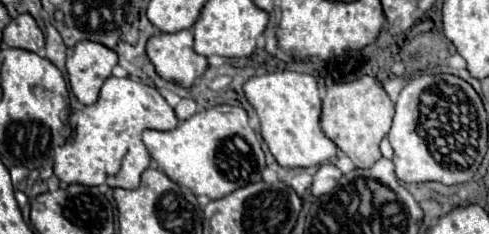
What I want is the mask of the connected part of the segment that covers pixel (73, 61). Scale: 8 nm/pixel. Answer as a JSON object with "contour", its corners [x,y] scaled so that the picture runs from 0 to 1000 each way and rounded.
{"contour":[[[170,171],[137,239],[137,325],[153,419],[166,444],[194,444],[207,359],[227,325],[239,231],[211,188]]]}

